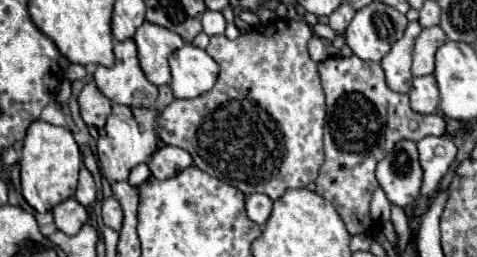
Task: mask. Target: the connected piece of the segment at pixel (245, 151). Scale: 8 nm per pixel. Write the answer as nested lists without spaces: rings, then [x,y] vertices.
[[[274,19],[256,25],[234,41],[224,35],[210,37],[206,53],[220,65],[218,81],[196,99],[174,99],[160,113],[160,139],[166,145],[186,149],[198,169],[240,189],[244,195],[264,193],[270,199],[278,199],[286,189],[306,187],[318,177],[324,161],[322,129],[326,117],[320,75],[306,47],[310,37],[312,31],[302,19]]]

